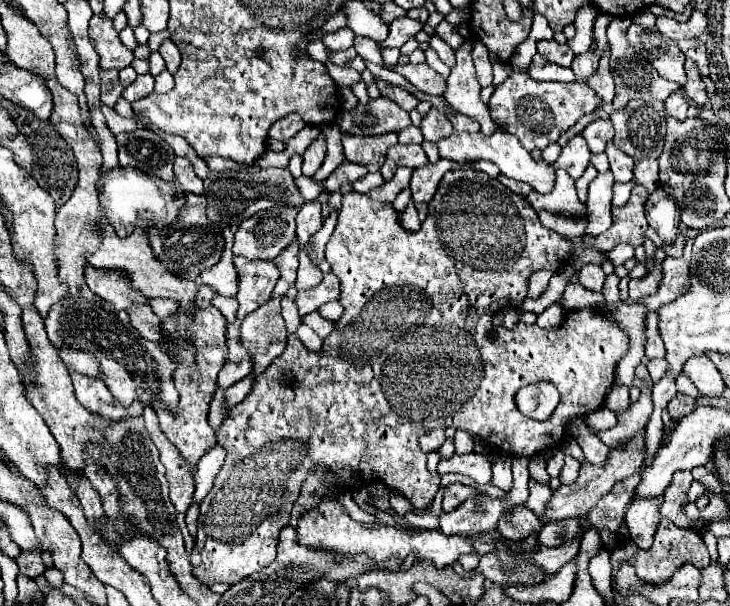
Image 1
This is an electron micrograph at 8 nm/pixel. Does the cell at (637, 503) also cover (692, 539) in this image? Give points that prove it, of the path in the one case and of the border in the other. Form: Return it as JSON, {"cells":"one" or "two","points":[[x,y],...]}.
{"cells":"two","points":[[629,539],[634,540],[634,542],[644,550],[650,548],[650,546],[652,546],[653,544],[654,536],[656,535],[661,517]]}

